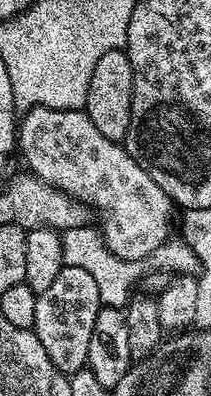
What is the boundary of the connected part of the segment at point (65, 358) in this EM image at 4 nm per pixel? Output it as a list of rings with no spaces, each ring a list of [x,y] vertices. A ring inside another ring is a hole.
[[[63,265],[60,276],[36,300],[36,320],[34,334],[44,344],[48,358],[63,374],[69,376],[83,369],[88,360],[88,344],[92,341],[92,328],[96,316],[102,311],[100,288],[96,280],[84,268]]]

